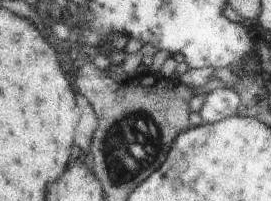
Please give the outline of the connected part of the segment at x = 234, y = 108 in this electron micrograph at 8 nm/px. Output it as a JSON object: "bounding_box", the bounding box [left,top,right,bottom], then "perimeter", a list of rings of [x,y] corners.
{"bounding_box":[199,86,242,124],"perimeter":[[[227,86],[219,87],[207,94],[199,113],[205,124],[238,115],[242,109],[239,89]]]}

